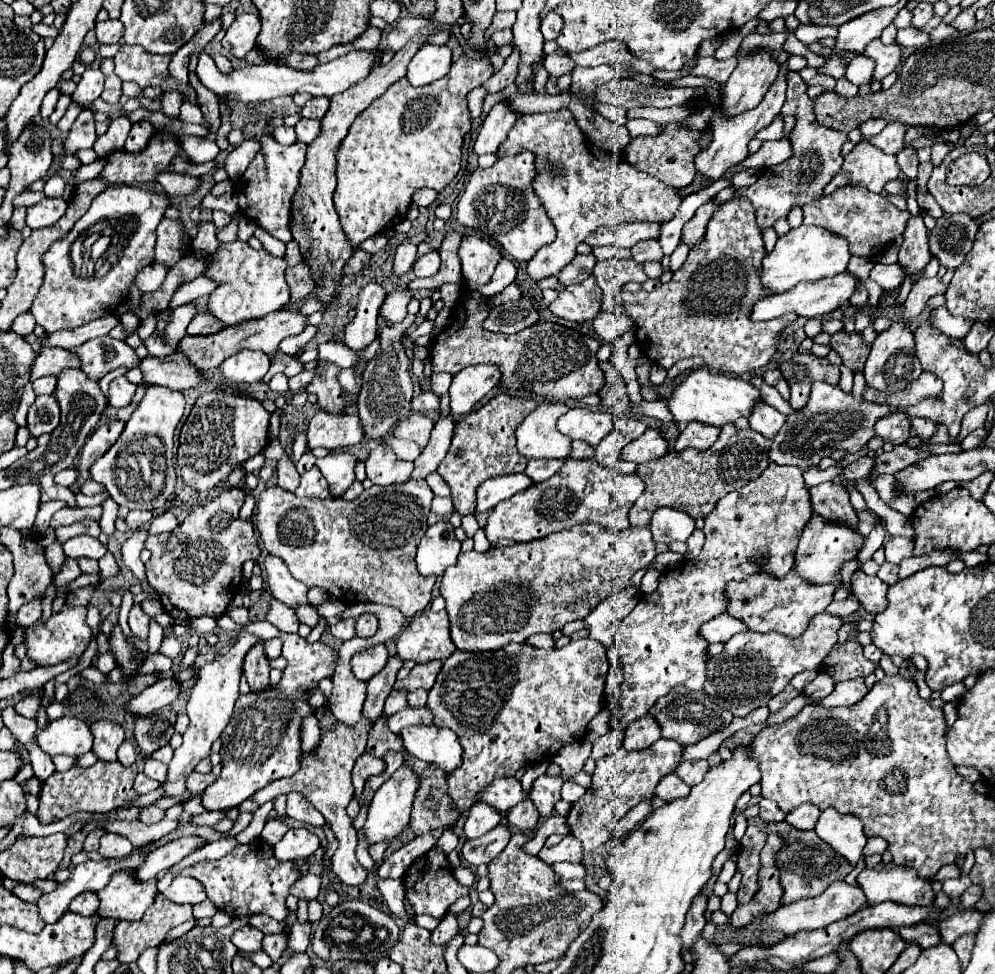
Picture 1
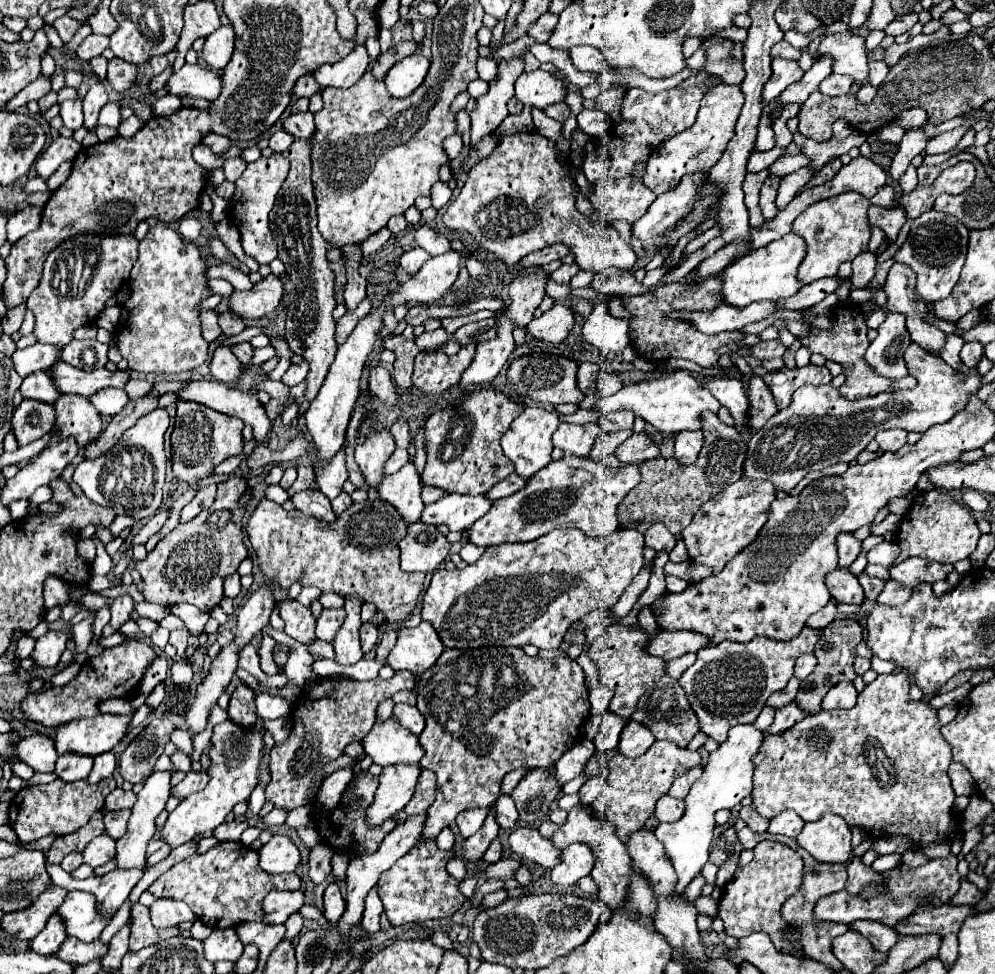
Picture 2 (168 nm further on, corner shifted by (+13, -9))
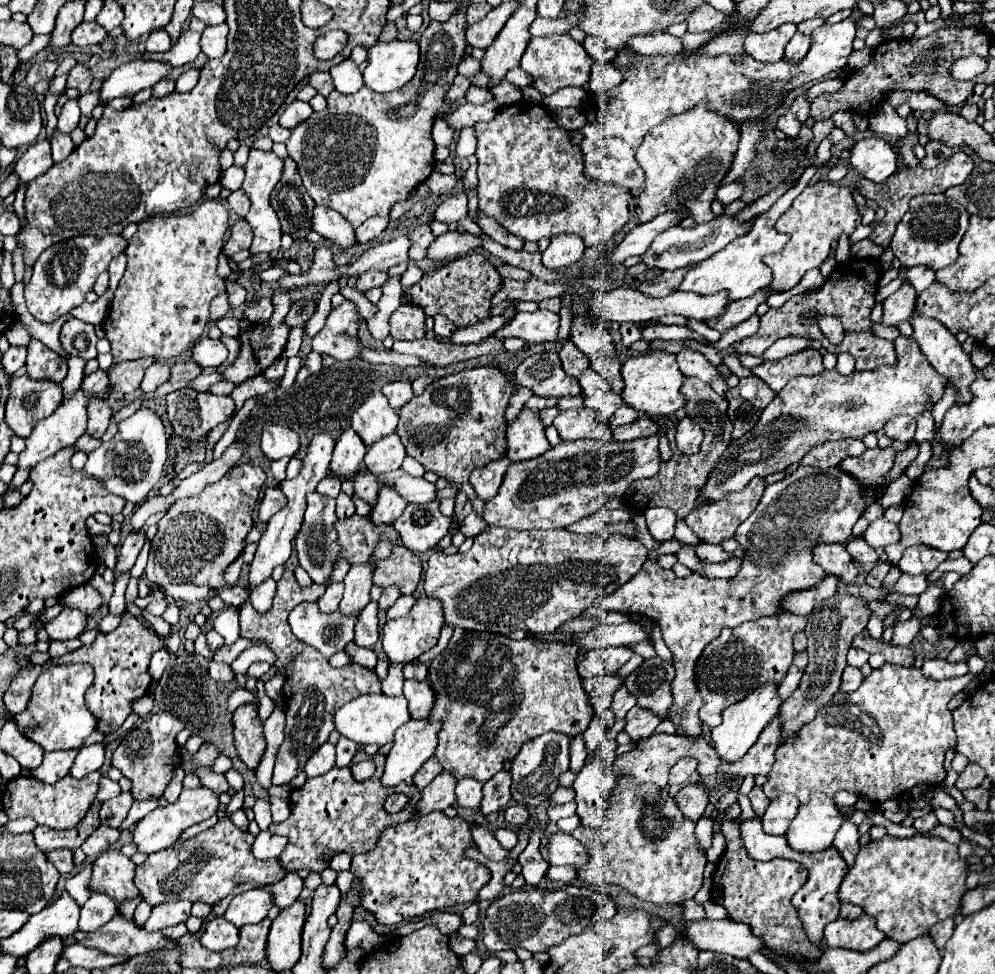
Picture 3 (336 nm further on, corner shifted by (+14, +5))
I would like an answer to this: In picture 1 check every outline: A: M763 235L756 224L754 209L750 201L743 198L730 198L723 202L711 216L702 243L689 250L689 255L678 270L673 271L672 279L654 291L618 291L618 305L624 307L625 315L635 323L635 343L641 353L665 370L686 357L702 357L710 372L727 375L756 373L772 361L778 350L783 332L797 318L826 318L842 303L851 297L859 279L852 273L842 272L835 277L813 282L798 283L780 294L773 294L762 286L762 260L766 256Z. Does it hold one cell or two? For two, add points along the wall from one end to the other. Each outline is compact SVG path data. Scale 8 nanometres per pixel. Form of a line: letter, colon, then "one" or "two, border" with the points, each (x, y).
A: two, border (773, 294), (760, 297), (750, 307), (752, 319), (770, 320), (788, 312), (799, 316)

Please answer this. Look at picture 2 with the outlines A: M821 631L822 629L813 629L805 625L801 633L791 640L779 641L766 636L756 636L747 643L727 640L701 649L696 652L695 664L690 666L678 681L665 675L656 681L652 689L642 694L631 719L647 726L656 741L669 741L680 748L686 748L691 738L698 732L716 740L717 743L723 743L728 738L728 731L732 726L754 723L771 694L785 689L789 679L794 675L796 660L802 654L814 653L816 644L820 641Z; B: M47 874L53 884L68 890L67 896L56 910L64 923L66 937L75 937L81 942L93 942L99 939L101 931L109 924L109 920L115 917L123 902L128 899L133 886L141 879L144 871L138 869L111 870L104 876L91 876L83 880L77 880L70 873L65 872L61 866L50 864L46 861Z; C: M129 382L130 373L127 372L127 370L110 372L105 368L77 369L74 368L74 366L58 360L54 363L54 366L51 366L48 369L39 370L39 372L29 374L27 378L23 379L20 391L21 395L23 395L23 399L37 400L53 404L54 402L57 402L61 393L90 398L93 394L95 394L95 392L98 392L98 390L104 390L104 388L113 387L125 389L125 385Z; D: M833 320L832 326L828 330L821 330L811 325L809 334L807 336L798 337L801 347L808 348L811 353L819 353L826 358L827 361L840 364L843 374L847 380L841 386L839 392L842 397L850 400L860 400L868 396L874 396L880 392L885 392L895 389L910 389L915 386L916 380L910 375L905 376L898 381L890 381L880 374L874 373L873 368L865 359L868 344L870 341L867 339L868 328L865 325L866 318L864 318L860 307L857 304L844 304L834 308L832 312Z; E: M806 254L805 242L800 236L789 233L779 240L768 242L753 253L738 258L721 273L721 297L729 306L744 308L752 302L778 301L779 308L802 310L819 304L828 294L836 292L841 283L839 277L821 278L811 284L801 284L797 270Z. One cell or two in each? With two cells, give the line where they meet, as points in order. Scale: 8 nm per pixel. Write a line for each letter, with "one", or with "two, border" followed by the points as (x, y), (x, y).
A: two, border (678, 680), (690, 708), (696, 715), (699, 731)
B: two, border (68, 892), (71, 890), (88, 891), (93, 896), (96, 910), (108, 920)
C: two, border (49, 368), (49, 374), (53, 383), (61, 392)
D: one
E: two, border (804, 285), (792, 295), (778, 301)

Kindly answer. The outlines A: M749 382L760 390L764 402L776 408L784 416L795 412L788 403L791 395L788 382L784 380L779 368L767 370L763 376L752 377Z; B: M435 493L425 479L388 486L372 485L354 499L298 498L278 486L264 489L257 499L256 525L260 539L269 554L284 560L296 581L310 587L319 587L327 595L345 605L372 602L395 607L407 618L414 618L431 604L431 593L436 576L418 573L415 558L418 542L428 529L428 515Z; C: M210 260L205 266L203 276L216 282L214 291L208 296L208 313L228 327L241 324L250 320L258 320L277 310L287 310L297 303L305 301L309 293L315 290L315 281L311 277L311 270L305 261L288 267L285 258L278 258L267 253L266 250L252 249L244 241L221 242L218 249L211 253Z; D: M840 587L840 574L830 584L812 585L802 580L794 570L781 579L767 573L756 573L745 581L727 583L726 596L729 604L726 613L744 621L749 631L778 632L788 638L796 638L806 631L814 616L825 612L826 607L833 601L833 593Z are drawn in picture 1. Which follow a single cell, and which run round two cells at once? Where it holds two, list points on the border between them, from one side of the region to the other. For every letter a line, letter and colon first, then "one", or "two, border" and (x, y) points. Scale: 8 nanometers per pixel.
A: two, border (763, 376), (762, 378), (773, 386), (787, 401)
B: one
C: two, border (287, 266), (284, 272), (284, 280), (289, 290), (289, 298), (281, 309)
D: one

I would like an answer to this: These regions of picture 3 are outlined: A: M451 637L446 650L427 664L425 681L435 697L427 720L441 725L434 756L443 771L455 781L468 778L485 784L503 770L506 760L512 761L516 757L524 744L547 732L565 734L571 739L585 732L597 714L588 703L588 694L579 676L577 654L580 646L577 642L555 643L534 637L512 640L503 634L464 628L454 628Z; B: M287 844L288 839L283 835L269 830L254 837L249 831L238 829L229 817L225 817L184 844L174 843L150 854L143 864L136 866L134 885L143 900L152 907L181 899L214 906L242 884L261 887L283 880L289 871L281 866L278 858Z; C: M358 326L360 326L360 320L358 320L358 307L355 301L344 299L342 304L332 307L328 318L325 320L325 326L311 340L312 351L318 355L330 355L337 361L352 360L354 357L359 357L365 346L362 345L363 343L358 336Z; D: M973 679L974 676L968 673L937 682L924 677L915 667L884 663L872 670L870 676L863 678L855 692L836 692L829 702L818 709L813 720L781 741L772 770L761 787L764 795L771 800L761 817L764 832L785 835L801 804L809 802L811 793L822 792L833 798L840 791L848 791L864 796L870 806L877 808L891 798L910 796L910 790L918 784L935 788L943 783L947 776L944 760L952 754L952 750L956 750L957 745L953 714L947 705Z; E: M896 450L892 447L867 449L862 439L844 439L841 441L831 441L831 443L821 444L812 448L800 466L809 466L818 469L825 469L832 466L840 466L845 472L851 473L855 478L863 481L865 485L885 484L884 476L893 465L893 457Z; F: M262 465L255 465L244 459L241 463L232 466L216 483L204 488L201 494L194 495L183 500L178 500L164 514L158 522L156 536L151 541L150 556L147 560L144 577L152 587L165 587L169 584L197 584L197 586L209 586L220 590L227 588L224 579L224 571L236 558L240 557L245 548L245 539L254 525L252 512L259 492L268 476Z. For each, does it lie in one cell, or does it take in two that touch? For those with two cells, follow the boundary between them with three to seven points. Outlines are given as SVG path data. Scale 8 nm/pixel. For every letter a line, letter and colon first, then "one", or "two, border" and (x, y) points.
A: one
B: two, border (255, 837), (251, 846), (251, 852), (260, 859), (277, 859)
C: one
D: two, border (771, 801), (779, 795), (788, 792), (801, 803)
E: two, border (867, 449), (858, 455), (846, 457), (839, 465)
F: one

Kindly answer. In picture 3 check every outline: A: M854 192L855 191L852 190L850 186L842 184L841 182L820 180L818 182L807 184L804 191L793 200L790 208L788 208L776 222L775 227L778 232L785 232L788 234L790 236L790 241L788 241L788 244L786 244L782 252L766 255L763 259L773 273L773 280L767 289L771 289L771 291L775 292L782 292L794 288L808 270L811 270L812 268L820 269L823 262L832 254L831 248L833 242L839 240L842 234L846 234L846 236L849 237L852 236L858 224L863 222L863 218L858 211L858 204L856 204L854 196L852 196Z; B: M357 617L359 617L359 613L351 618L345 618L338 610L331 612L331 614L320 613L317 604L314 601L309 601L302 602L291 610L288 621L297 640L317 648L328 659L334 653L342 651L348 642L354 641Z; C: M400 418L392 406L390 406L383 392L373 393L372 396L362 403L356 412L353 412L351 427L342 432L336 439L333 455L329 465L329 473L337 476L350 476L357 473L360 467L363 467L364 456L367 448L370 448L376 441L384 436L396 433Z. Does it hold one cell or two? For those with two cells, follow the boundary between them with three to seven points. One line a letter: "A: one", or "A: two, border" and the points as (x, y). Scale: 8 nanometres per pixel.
A: one
B: one
C: two, border (351, 426), (359, 437), (366, 448)

